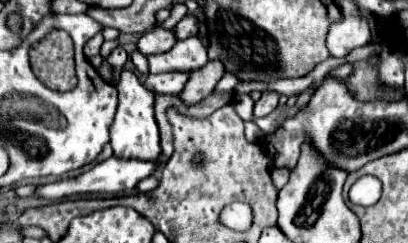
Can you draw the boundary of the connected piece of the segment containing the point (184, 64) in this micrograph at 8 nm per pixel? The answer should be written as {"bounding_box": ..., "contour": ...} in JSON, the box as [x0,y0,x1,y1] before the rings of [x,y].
{"bounding_box":[148,38,208,72],"contour":[[[186,38],[176,42],[168,52],[148,56],[150,72],[194,72],[208,62],[206,46],[196,38]]]}

